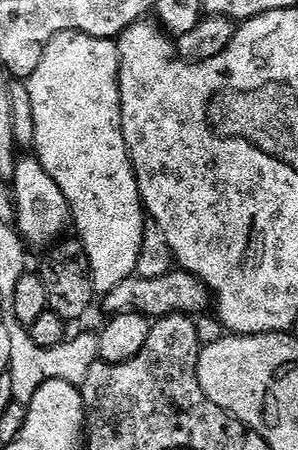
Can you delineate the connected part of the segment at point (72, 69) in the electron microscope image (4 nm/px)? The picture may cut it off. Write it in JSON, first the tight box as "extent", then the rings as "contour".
{"extent":[25,34,145,296],"contour":[[[59,34],[51,39],[43,48],[43,55],[37,64],[37,68],[26,79],[25,94],[32,104],[33,114],[33,132],[35,133],[35,142],[33,145],[33,154],[43,170],[52,178],[54,184],[61,192],[61,196],[67,202],[70,221],[74,224],[75,230],[79,233],[79,242],[83,245],[83,250],[87,253],[85,257],[85,266],[89,271],[89,281],[91,289],[96,295],[102,296],[108,294],[117,284],[121,284],[126,278],[132,277],[136,273],[141,249],[144,247],[145,238],[143,238],[143,222],[145,223],[145,211],[139,200],[139,185],[135,179],[135,171],[131,168],[131,159],[127,156],[127,146],[123,143],[123,131],[119,120],[119,59],[117,50],[110,41],[100,40],[98,38],[89,38],[86,34]]]}

